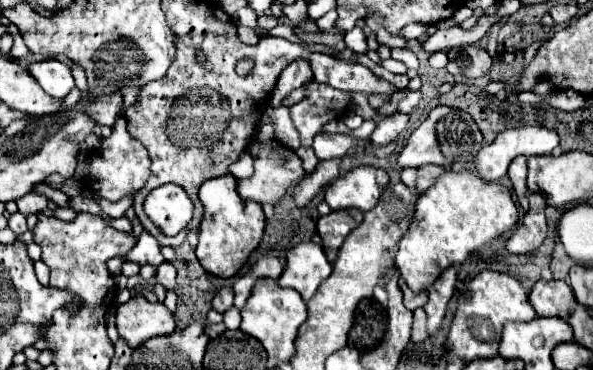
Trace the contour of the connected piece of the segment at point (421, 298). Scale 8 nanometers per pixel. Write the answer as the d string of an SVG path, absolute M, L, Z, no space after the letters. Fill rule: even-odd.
M399 280L399 288L401 288L401 292L403 292L403 304L409 308L409 310L415 310L415 308L421 308L421 306L425 306L425 302L427 302L427 294L413 294L409 288L407 288L407 284L403 284L403 280Z

